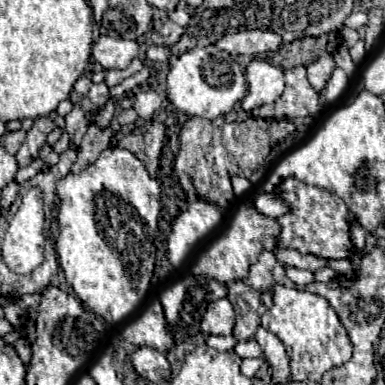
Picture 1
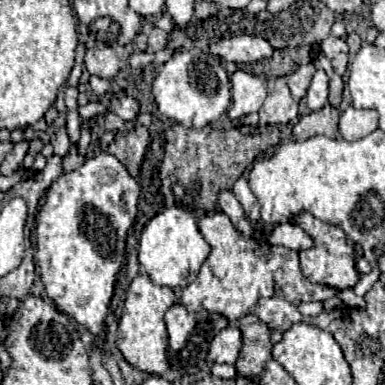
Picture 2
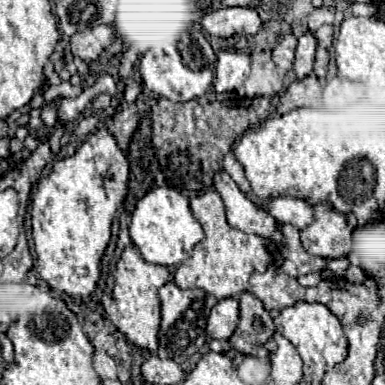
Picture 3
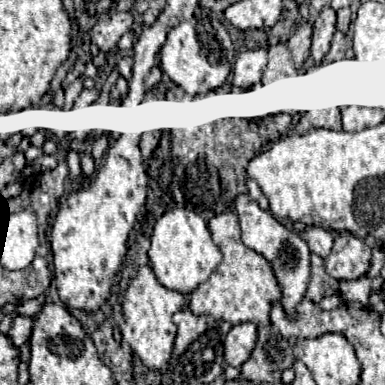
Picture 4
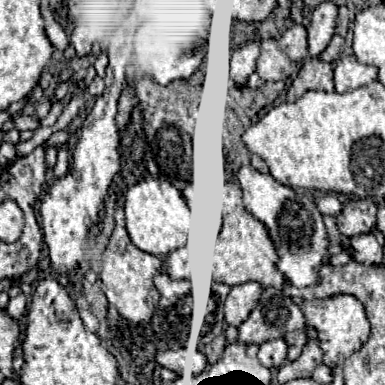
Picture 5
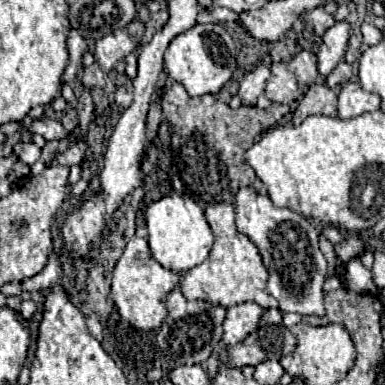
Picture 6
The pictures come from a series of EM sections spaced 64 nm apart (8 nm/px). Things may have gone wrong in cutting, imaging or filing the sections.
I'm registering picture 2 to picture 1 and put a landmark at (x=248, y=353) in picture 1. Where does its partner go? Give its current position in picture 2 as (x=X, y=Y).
(x=250, y=382)

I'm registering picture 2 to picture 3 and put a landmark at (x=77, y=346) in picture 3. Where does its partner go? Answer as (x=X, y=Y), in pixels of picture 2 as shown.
(x=79, y=363)

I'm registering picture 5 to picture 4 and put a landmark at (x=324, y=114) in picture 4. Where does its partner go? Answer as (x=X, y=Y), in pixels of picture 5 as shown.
(x=317, y=74)

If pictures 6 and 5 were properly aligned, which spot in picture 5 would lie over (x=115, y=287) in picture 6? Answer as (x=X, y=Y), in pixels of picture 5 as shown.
(x=101, y=275)

